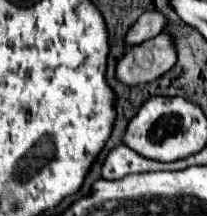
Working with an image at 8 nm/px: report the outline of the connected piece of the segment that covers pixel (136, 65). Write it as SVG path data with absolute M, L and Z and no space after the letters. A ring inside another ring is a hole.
M161 33L155 39L131 47L117 63L115 75L127 87L149 83L169 71L175 65L175 59L173 39L167 33Z

